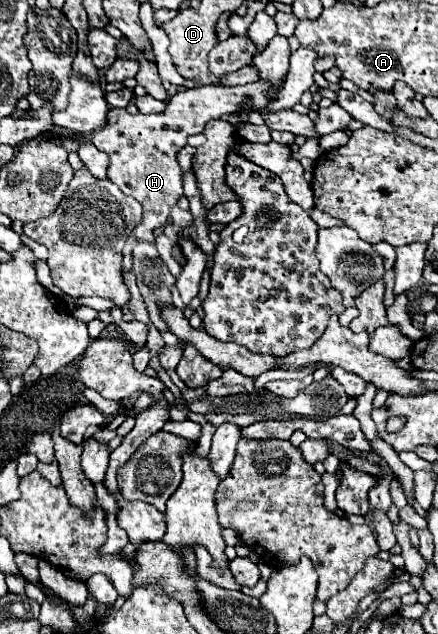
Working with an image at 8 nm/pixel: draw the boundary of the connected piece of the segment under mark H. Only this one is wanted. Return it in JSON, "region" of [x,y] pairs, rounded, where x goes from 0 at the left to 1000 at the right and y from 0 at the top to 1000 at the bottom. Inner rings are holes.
{"region":[[[578,129],[559,136],[454,136],[404,145],[381,161],[381,174],[372,180],[295,180],[285,170],[258,170],[249,177],[249,196],[217,205],[208,224],[249,243],[249,284],[263,287],[281,306],[304,309],[326,325],[326,347],[317,356],[308,356],[281,391],[281,429],[299,429],[304,385],[354,385],[349,363],[381,353],[390,328],[418,309],[404,240],[427,227],[427,215],[463,208],[468,196],[486,186],[546,177],[559,151],[578,155],[578,174],[596,174],[610,164],[605,142],[605,129]]]}

